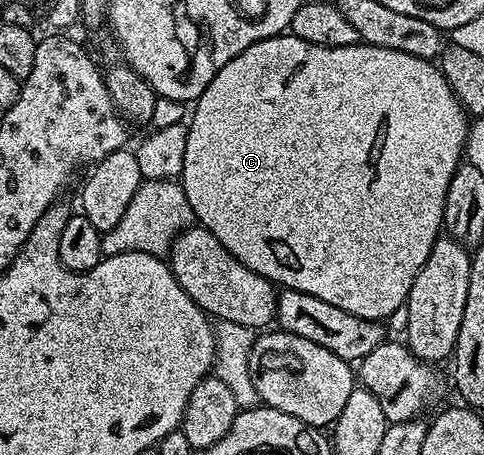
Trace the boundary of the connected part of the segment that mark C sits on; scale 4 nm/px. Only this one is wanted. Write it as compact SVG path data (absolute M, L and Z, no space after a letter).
M289 34L273 36L267 40L256 42L252 46L248 46L248 50L236 54L236 58L232 58L232 62L223 66L212 78L212 82L208 82L206 89L199 94L197 100L193 101L192 108L194 108L194 113L191 114L190 120L188 119L188 146L184 150L184 170L180 177L180 183L184 194L188 194L188 206L192 206L195 221L212 234L216 234L216 238L220 238L220 246L224 246L224 250L231 252L240 262L244 262L244 266L248 266L248 270L260 274L271 284L282 288L291 288L304 294L312 294L312 298L320 298L331 306L340 306L340 310L348 310L348 314L356 314L356 318L386 322L386 319L397 308L399 311L405 305L408 294L412 290L412 282L416 282L416 274L420 274L424 262L428 262L428 254L432 254L432 246L439 240L440 233L443 231L446 195L459 164L463 163L466 150L468 114L462 109L462 104L456 98L452 86L444 78L441 67L433 59L425 60L401 50L386 49L361 42L352 46L312 46L312 42L304 42L304 38L296 38Z

